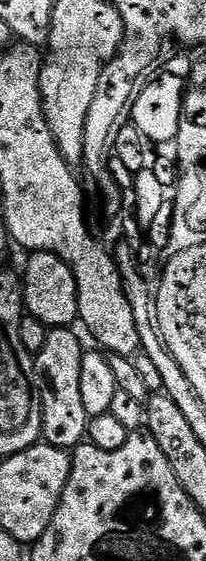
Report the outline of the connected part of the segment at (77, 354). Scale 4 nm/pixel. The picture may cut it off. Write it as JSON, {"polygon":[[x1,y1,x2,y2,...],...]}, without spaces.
{"polygon":[[69,328,50,329,43,352,35,355,35,374,39,379,41,399,41,436,50,446,72,451,86,441,89,432,89,413,83,408,79,389,79,371,83,369,86,351]]}

